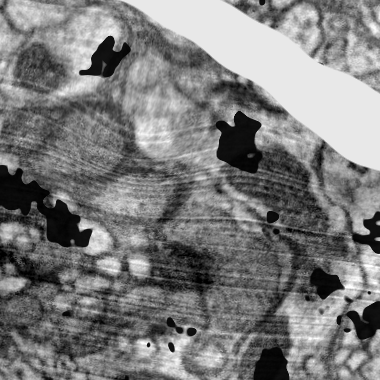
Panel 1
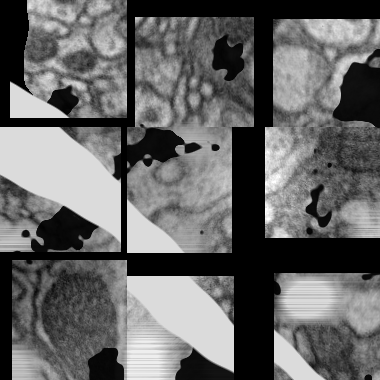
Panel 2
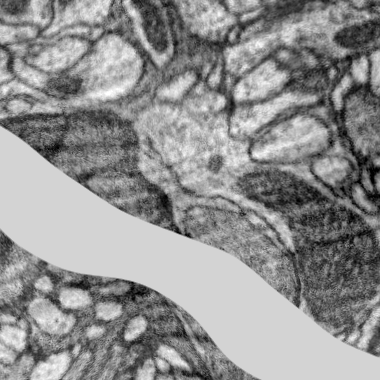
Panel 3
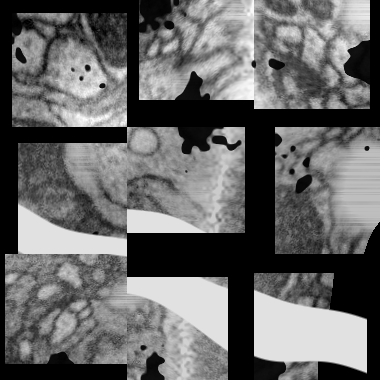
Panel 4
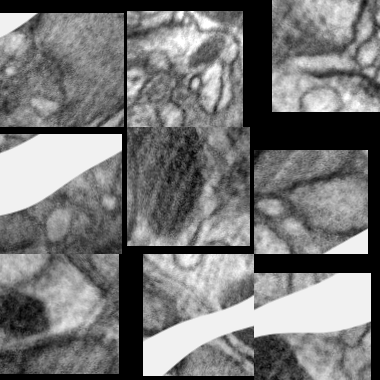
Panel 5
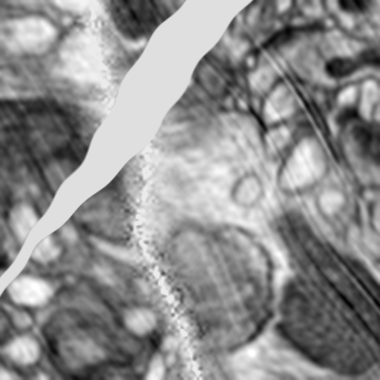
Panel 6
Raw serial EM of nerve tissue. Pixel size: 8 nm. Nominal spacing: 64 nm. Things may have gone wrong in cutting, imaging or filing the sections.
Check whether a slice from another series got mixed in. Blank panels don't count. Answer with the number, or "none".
none

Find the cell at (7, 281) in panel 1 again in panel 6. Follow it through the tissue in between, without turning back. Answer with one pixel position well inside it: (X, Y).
(24, 290)

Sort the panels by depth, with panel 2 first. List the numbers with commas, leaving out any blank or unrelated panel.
2, 4, 6, 3, 5, 1

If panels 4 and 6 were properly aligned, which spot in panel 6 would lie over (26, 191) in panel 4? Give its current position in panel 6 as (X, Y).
(34, 165)

